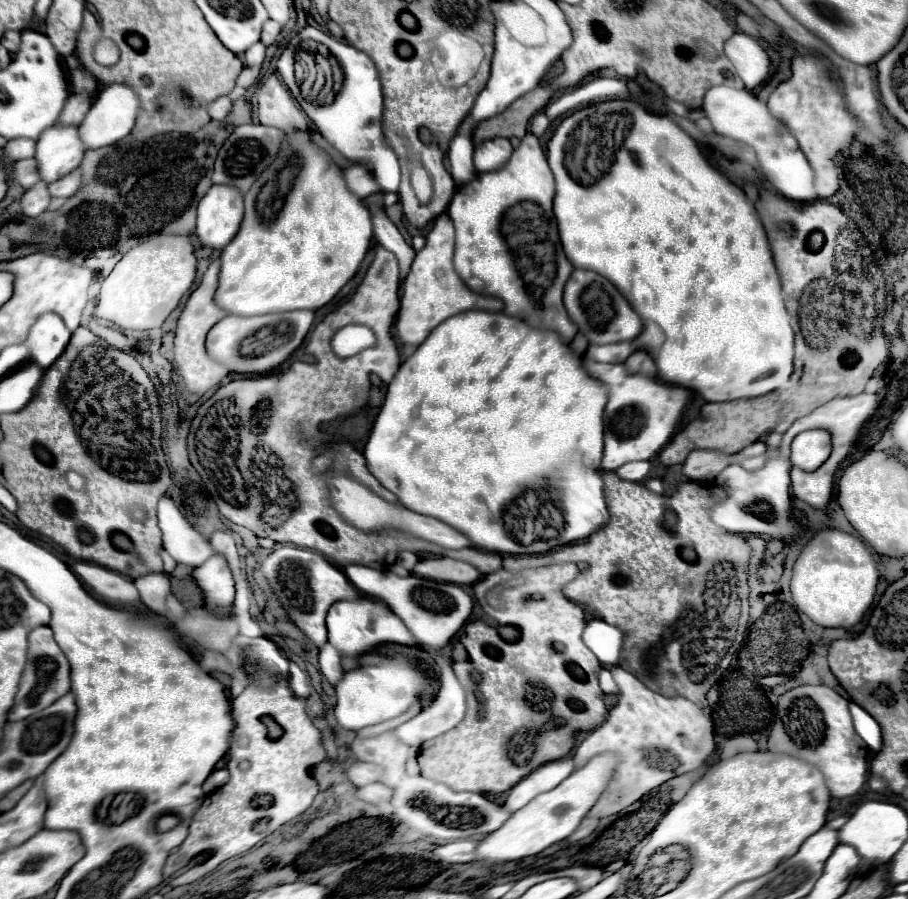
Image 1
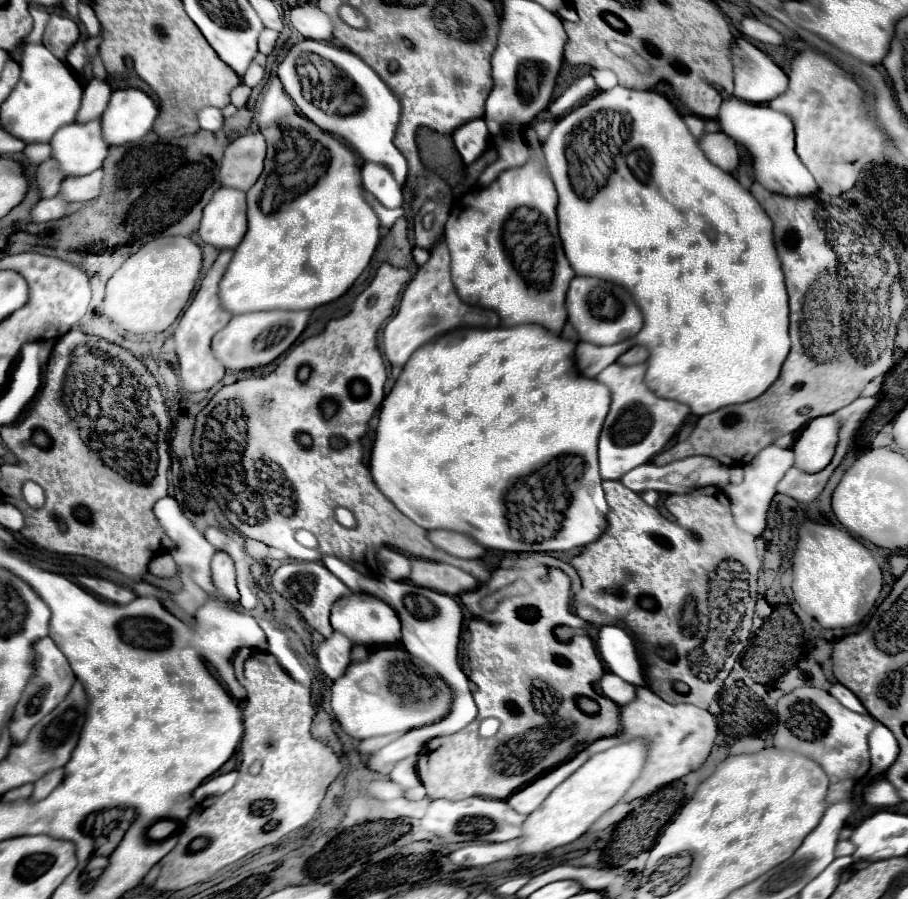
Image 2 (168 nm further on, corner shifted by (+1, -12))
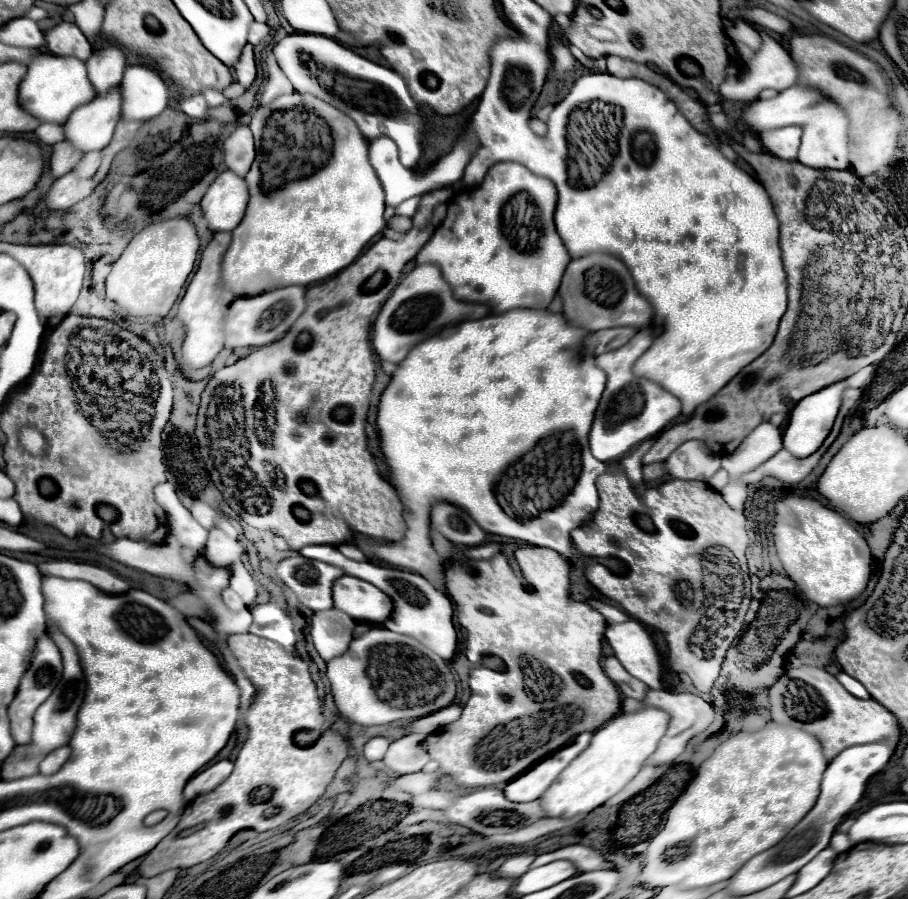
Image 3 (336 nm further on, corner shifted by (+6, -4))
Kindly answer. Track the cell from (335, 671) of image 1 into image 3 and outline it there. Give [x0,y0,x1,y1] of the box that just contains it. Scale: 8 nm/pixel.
[310,608,356,662]

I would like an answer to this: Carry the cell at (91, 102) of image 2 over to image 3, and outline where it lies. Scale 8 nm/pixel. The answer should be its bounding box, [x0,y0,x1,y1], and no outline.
[86,44,126,96]

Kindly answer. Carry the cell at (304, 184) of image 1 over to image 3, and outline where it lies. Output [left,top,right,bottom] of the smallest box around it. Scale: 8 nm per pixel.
[222,92,386,298]

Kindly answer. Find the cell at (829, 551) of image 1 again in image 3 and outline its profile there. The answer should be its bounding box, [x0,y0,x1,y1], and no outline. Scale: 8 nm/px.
[774,496,872,608]

